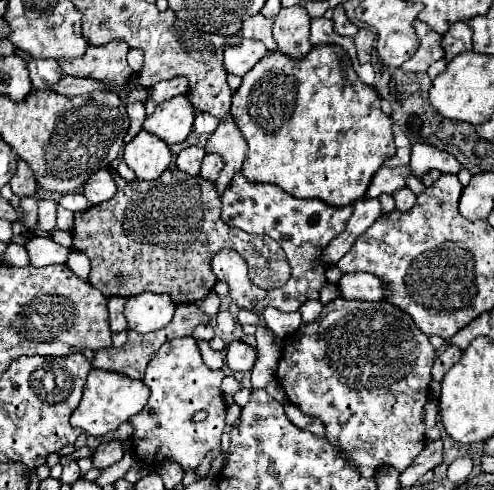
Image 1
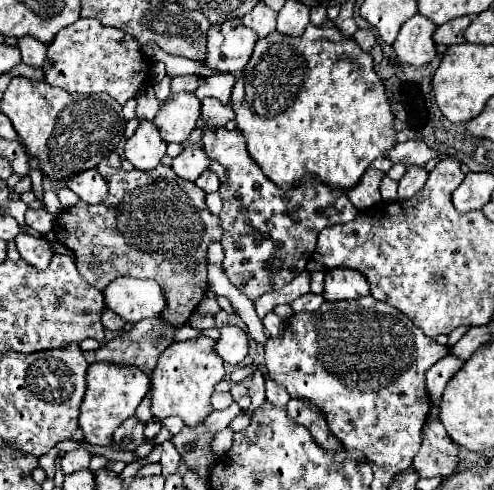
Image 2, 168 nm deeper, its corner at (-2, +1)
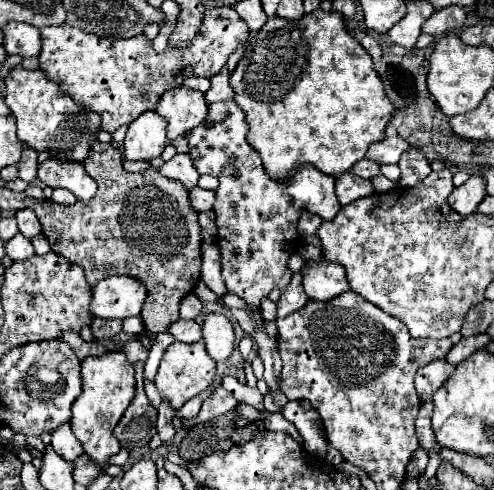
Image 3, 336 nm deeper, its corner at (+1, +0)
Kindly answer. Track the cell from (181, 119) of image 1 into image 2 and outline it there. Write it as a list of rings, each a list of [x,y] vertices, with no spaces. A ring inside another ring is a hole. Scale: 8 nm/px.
[[[193,93],[169,95],[155,117],[155,125],[167,143],[183,143],[201,117],[201,101]]]

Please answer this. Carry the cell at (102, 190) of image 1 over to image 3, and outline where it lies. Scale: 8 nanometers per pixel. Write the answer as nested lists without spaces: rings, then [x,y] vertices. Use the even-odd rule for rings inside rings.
[[[48,158],[38,166],[40,182],[50,188],[66,188],[78,200],[88,202],[96,194],[96,182],[84,172],[82,162]]]

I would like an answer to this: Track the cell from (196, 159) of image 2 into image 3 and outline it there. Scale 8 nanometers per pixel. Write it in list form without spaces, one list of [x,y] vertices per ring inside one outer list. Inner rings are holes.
[[[176,154],[172,160],[168,160],[168,162],[162,164],[160,172],[166,178],[170,178],[170,180],[182,182],[184,188],[188,188],[188,190],[194,188],[196,182],[198,182],[198,178],[200,178],[200,174],[196,172],[196,168],[194,168],[194,164],[192,164],[192,160],[190,160],[188,154]]]

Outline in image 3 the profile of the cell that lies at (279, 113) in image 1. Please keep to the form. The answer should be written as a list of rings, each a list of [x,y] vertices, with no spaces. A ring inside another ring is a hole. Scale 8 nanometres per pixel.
[[[316,10],[312,14],[304,14],[300,20],[284,20],[284,18],[270,18],[268,24],[264,24],[260,28],[260,32],[254,32],[250,34],[250,40],[248,40],[248,46],[244,50],[244,56],[240,58],[238,66],[234,68],[234,72],[230,74],[230,86],[234,90],[234,100],[240,104],[240,108],[246,112],[246,122],[250,126],[248,130],[248,144],[260,154],[262,158],[262,164],[266,168],[266,172],[274,178],[286,178],[294,168],[298,168],[300,164],[314,164],[318,170],[322,170],[324,174],[330,174],[330,176],[336,176],[336,174],[342,174],[342,172],[348,172],[352,168],[352,164],[356,164],[358,160],[364,158],[364,152],[368,150],[368,146],[372,142],[380,142],[386,134],[384,134],[384,128],[394,112],[394,106],[390,104],[388,96],[384,94],[384,86],[382,86],[382,80],[380,76],[376,74],[374,66],[372,66],[372,58],[370,54],[362,48],[362,44],[350,36],[346,24],[344,24],[344,18],[336,12],[336,10],[330,10],[330,12],[324,12],[324,10]]]

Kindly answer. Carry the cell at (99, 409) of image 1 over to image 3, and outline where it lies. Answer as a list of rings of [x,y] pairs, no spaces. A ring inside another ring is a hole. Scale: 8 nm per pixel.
[[[106,352],[102,356],[84,358],[80,374],[82,374],[82,394],[72,404],[70,426],[88,458],[98,468],[104,470],[108,466],[110,456],[120,452],[120,442],[116,440],[112,430],[118,424],[120,416],[124,414],[124,408],[128,408],[128,404],[132,402],[136,386],[134,366],[128,362],[124,352]]]

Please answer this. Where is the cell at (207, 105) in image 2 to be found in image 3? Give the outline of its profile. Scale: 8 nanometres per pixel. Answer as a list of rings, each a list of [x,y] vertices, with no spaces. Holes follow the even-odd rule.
[[[224,66],[216,76],[210,78],[212,86],[210,86],[210,90],[204,94],[204,98],[206,98],[208,104],[218,102],[218,100],[230,100],[230,98],[234,96],[234,92],[232,92],[232,88],[230,88],[230,84],[228,84],[228,76],[230,76],[230,70],[228,70],[228,66]]]

